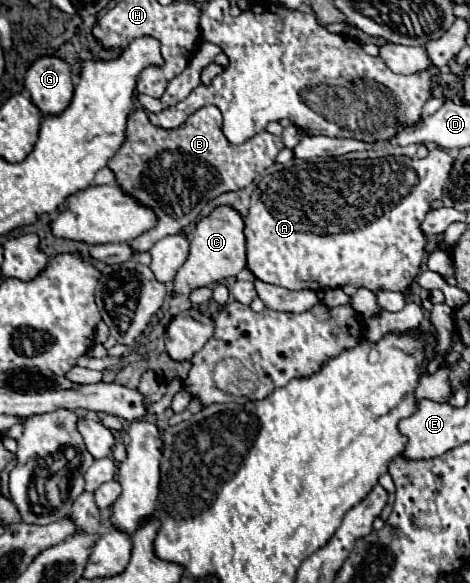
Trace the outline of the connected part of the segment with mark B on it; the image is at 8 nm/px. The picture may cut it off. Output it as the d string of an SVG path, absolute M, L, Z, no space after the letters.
M215 106L199 108L195 114L191 114L191 118L187 118L187 122L183 122L183 126L179 126L175 130L165 130L165 128L151 126L151 122L147 118L147 112L145 110L135 110L129 116L129 122L127 122L127 140L117 150L117 154L109 160L109 168L117 174L119 188L125 194L135 196L141 204L153 208L159 222L157 222L155 228L151 228L149 232L135 238L131 242L131 246L137 252L145 252L157 240L161 240L165 234L183 232L183 228L187 224L197 220L197 216L201 214L201 210L205 208L205 204L209 200L217 198L223 192L231 192L231 190L239 190L239 188L249 186L265 168L269 168L275 162L279 150L283 150L283 148L285 148L285 144L283 144L281 136L273 136L265 130L255 134L253 138L249 138L247 142L243 142L239 146L227 142L227 138L223 136L223 118L221 118L221 112Z

